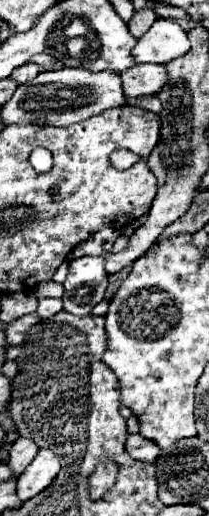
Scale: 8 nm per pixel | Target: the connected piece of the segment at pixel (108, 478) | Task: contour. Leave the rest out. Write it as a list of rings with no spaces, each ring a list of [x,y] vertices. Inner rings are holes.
[[[101,463],[88,479],[88,491],[92,499],[101,499],[101,495],[111,489],[117,477],[117,465],[113,463]]]

